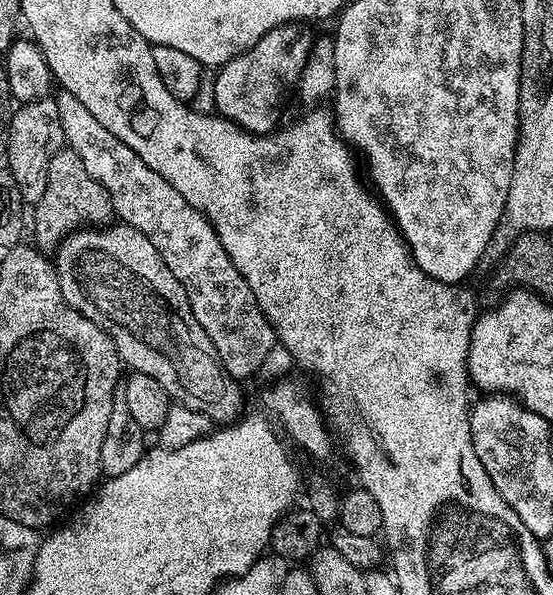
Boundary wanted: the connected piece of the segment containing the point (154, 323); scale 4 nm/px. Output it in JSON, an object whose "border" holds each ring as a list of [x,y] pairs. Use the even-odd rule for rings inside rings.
{"border":[[[125,224],[114,225],[76,230],[58,245],[52,261],[58,271],[64,300],[95,322],[114,341],[119,358],[133,373],[152,376],[152,380],[156,380],[177,405],[204,412],[204,416],[208,416],[214,424],[235,421],[243,413],[239,379],[222,367],[212,340],[208,340],[208,332],[204,332],[204,328],[200,328],[200,320],[192,316],[192,308],[180,280],[172,276],[160,252],[156,252],[156,244],[152,244],[144,232]]]}

